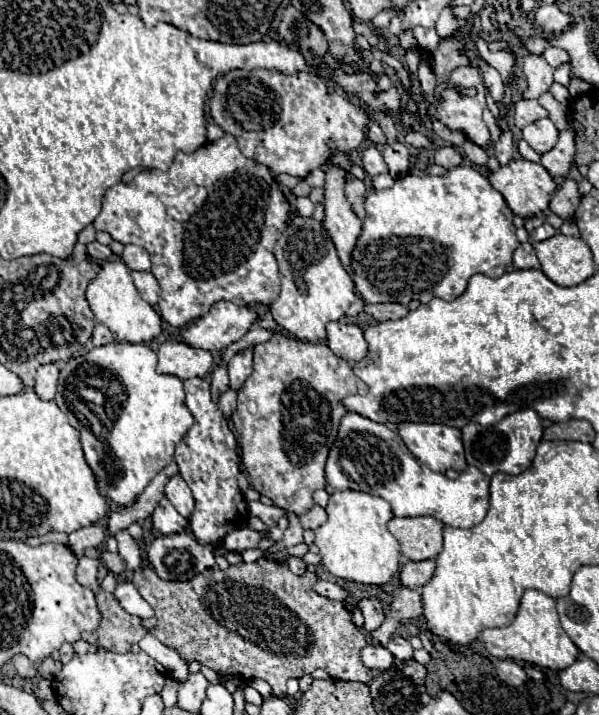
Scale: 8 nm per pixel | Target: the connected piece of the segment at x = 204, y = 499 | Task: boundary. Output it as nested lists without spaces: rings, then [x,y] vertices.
[[[188,378],[184,380],[184,390],[186,406],[194,416],[194,426],[176,444],[174,462],[178,464],[178,474],[186,480],[196,500],[196,510],[188,518],[194,538],[204,546],[218,546],[226,534],[240,526],[246,526],[250,516],[246,498],[236,482],[240,470],[238,442],[228,426],[226,416],[210,398],[208,378]]]

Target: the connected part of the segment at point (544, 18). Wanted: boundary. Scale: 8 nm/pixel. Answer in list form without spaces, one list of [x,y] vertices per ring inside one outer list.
[[[542,6],[542,8],[538,8],[538,12],[534,12],[534,24],[538,24],[538,28],[548,38],[552,34],[560,34],[572,22],[574,22],[574,18],[564,14],[564,12],[560,12],[556,6]]]

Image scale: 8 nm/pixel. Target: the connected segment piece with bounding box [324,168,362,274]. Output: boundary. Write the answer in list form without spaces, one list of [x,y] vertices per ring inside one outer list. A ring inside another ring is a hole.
[[[332,168],[332,170],[326,172],[326,186],[324,186],[326,218],[324,218],[324,228],[328,230],[332,242],[336,244],[340,262],[352,274],[348,262],[350,262],[350,252],[356,244],[356,238],[360,236],[362,220],[356,218],[352,206],[348,204],[348,200],[344,196],[344,174],[346,172],[342,168]]]

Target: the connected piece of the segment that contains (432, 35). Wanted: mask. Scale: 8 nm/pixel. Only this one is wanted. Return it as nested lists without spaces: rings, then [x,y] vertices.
[[[416,26],[414,34],[416,34],[416,40],[418,40],[420,48],[424,48],[424,50],[436,50],[436,46],[440,42],[440,36],[438,36],[438,32],[434,28]]]

